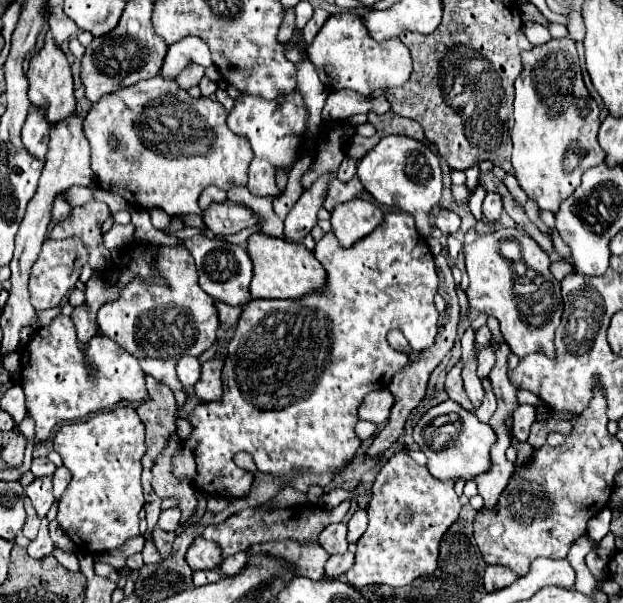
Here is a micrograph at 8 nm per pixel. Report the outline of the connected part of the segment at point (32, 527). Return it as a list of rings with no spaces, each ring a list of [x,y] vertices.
[[[24,495],[24,502],[25,509],[27,509],[27,521],[23,525],[23,535],[27,539],[35,539],[37,537],[37,531],[39,531],[41,519],[37,517],[37,513],[35,513],[35,509],[33,509],[33,505],[31,505],[31,501],[26,495]]]

